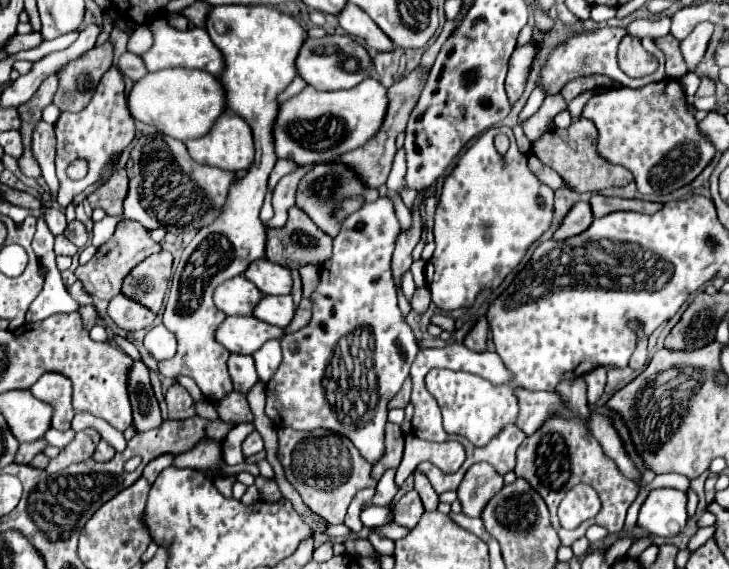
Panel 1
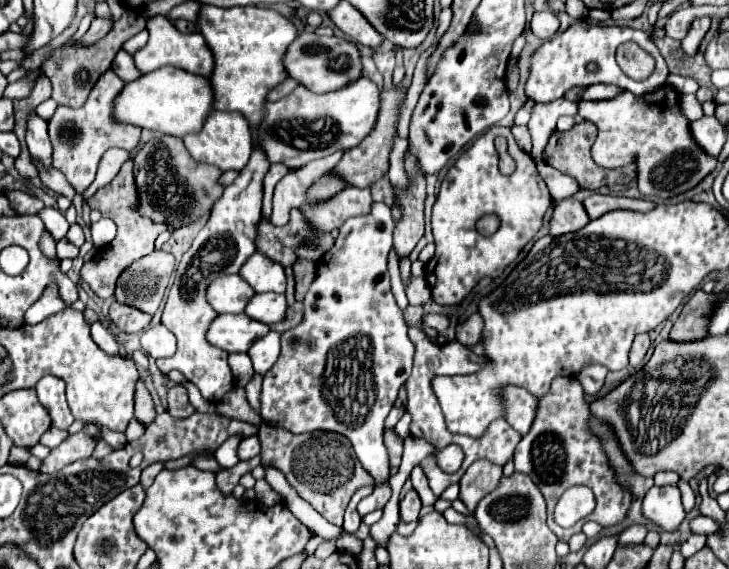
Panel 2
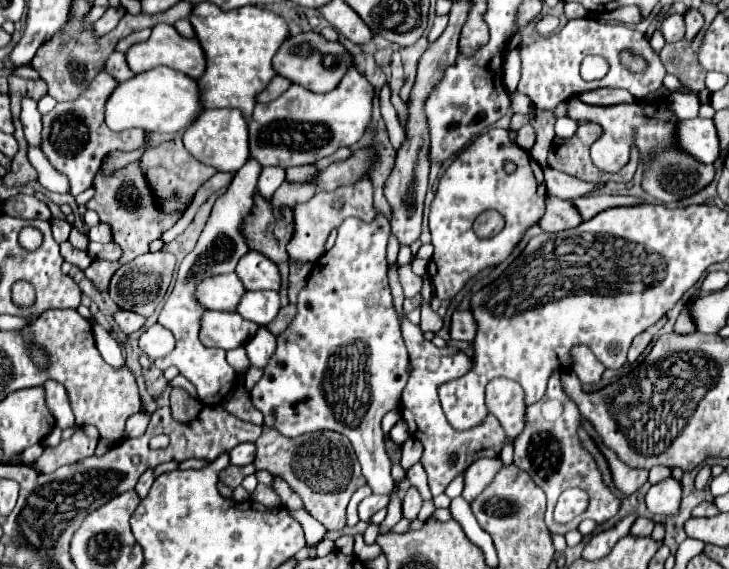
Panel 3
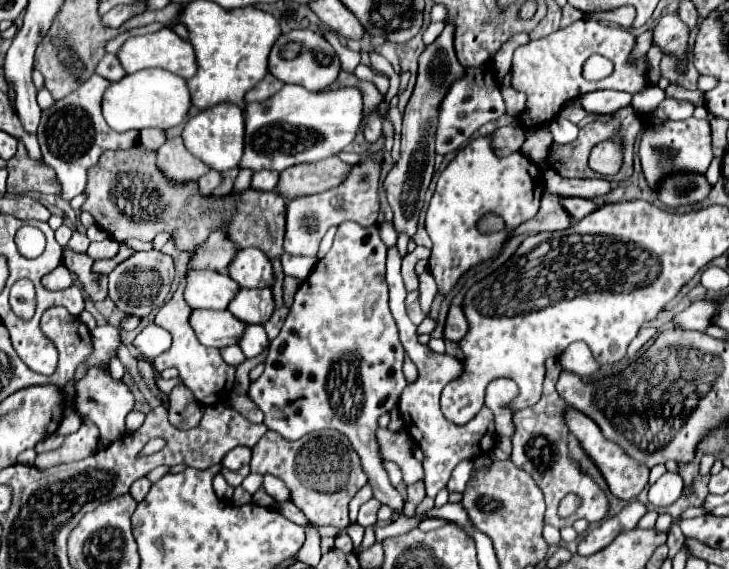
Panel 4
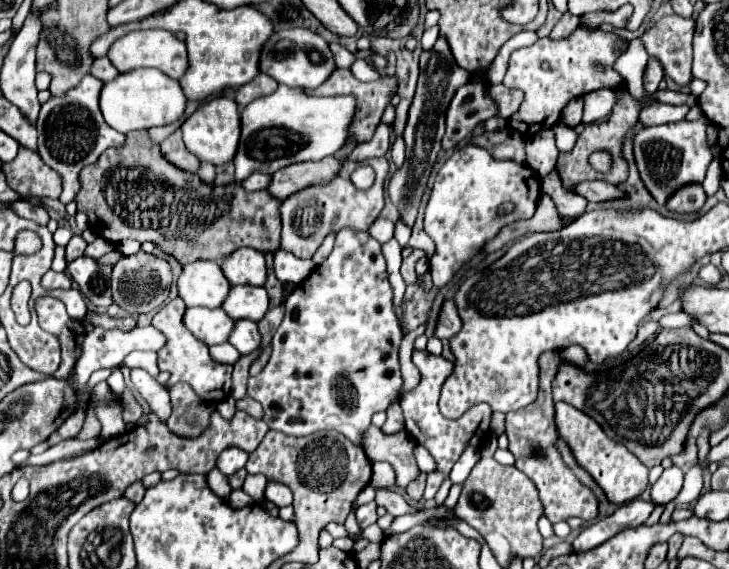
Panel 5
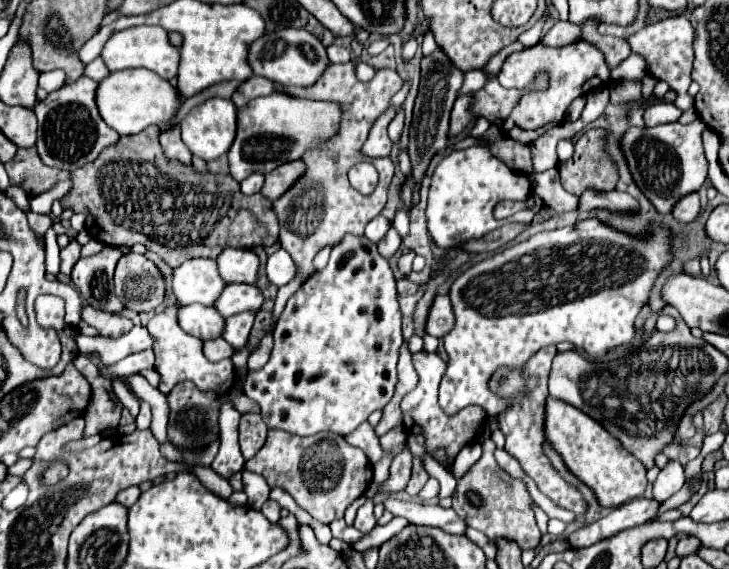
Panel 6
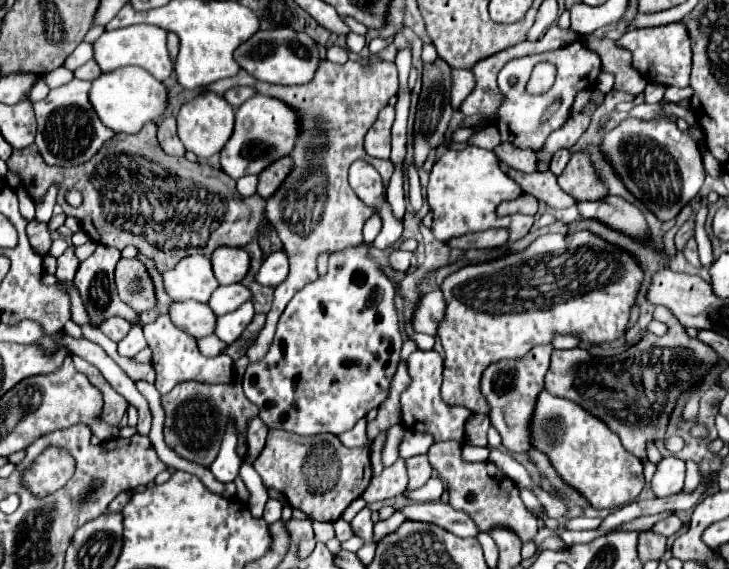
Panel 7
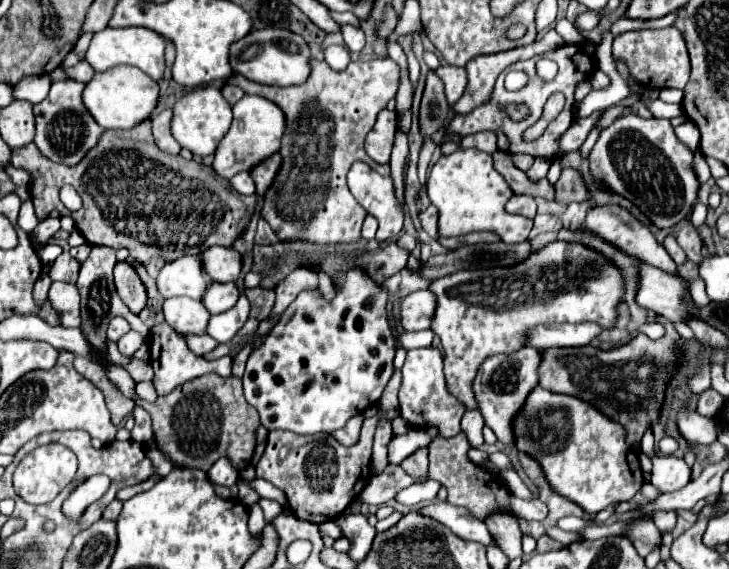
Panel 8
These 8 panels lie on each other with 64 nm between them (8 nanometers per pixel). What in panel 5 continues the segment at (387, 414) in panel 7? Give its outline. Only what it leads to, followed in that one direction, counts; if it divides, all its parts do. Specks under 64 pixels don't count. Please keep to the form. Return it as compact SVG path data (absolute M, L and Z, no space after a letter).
M396 398L396 402L394 402L394 404L390 404L390 406L388 406L386 414L388 414L388 418L386 418L386 422L384 422L386 432L398 432L398 430L402 430L402 428L404 428L404 416L402 416L402 412L400 412L398 398Z

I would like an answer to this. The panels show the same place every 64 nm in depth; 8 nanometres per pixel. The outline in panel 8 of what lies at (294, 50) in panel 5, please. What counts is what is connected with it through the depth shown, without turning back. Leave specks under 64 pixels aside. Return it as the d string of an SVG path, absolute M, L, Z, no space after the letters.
M262 28L248 32L248 36L232 42L228 58L234 74L240 74L258 84L292 86L292 84L302 84L310 74L308 44L302 40L302 36L296 36L282 28Z

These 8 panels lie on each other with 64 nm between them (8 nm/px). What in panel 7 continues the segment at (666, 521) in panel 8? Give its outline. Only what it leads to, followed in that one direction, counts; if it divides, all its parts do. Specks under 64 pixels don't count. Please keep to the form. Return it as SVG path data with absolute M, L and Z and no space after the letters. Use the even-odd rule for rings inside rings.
M672 514L672 516L668 516L668 518L660 520L660 522L656 522L656 524L652 526L652 530L656 530L656 532L662 532L664 536L670 536L670 534L678 532L678 528L680 528L680 526L682 526L680 518L678 518L676 514ZM662 528L664 528L664 530L662 530Z

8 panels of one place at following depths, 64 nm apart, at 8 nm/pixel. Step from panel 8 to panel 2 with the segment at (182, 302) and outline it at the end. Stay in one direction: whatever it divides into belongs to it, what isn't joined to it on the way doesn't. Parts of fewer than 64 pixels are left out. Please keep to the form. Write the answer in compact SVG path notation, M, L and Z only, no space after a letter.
M218 314L208 326L206 340L226 352L248 352L248 348L264 334L268 326L244 314Z

